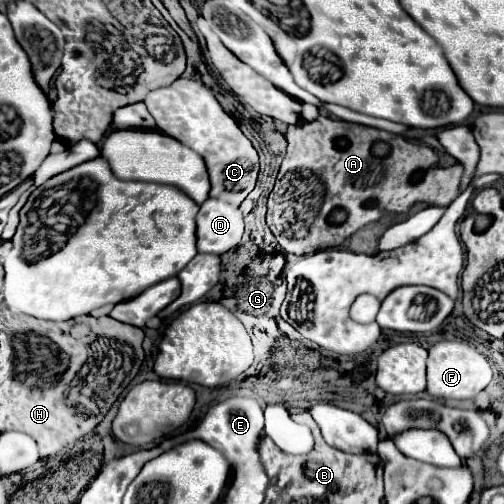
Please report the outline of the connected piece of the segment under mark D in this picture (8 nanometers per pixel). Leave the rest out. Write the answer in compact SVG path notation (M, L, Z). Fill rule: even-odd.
M207 199L197 213L197 251L223 255L237 247L243 237L243 215L237 207Z

